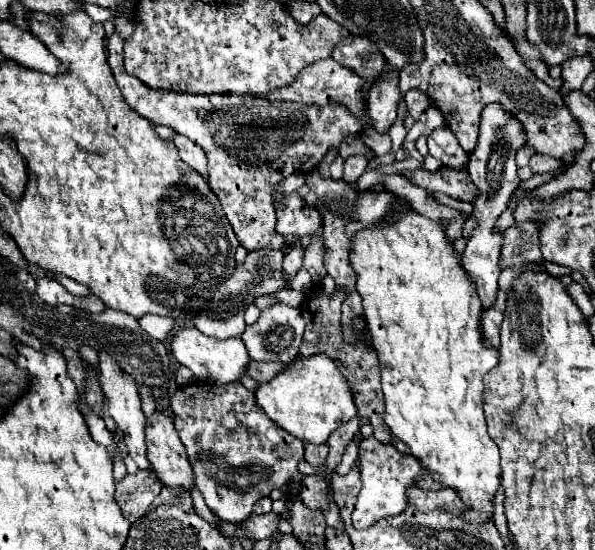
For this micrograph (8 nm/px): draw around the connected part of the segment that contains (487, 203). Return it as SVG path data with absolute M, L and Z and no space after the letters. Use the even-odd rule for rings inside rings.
M490 104L488 108L484 108L482 124L480 124L480 140L478 140L476 150L470 152L470 166L468 166L468 174L480 192L480 196L472 200L474 210L468 214L470 218L476 220L476 228L472 230L466 250L462 252L462 264L474 278L484 308L490 308L496 302L498 278L502 272L500 246L504 244L504 232L496 230L496 222L500 214L506 210L508 200L512 198L514 190L520 186L520 178L516 172L518 166L514 162L514 156L524 144L526 144L526 136L524 136L522 124L516 118L504 112L500 104Z

